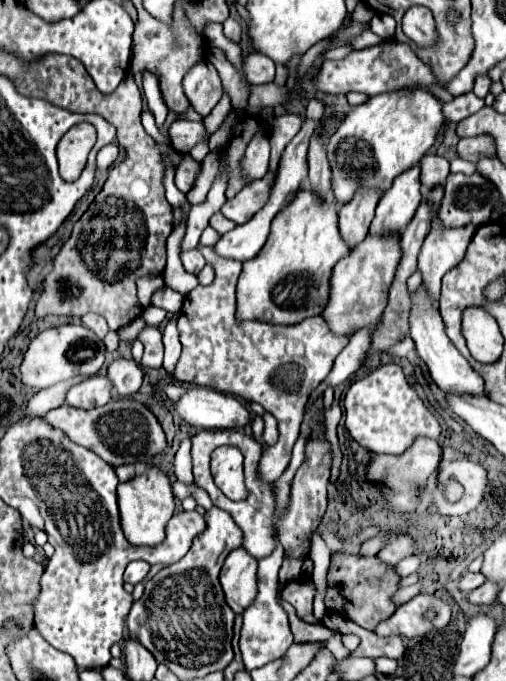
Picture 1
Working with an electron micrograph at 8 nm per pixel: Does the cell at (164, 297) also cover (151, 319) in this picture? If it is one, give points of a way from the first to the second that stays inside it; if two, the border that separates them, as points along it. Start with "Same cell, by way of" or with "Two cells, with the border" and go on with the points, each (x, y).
Two cells, with the border (151, 305), (164, 308), (164, 310), (167, 310), (169, 313)

